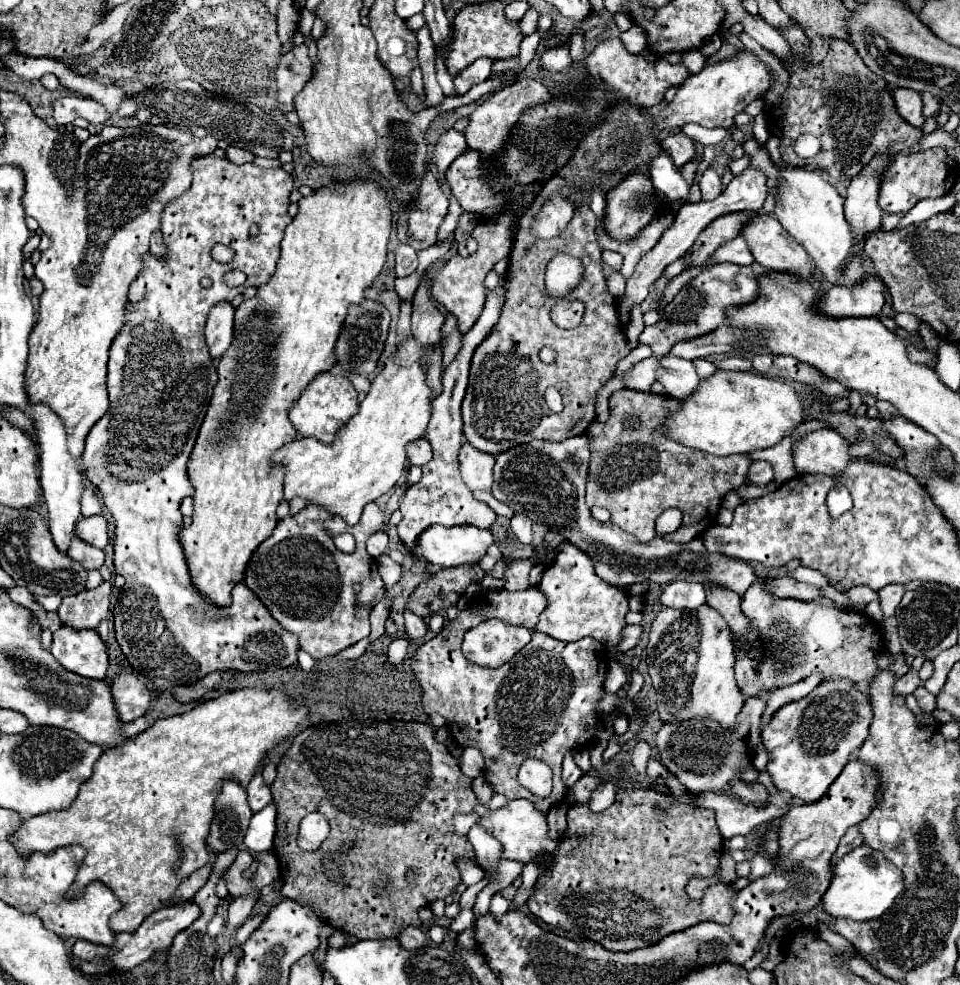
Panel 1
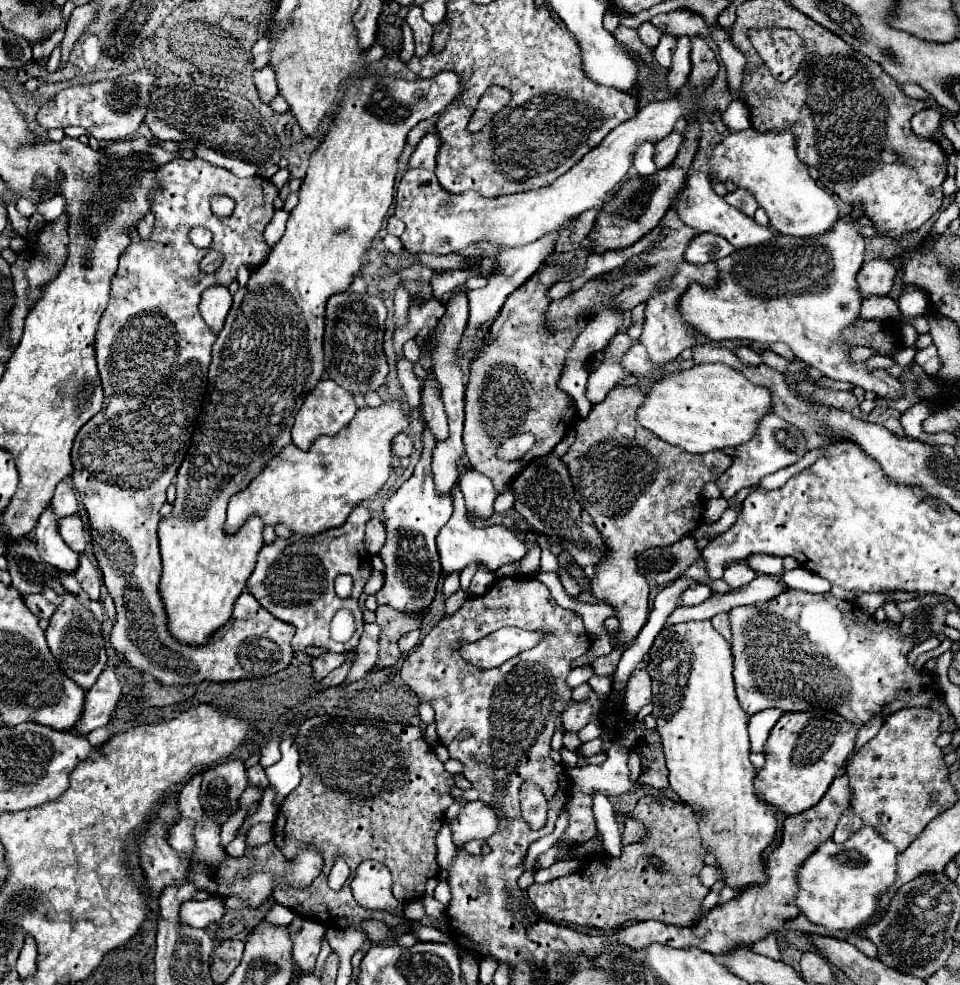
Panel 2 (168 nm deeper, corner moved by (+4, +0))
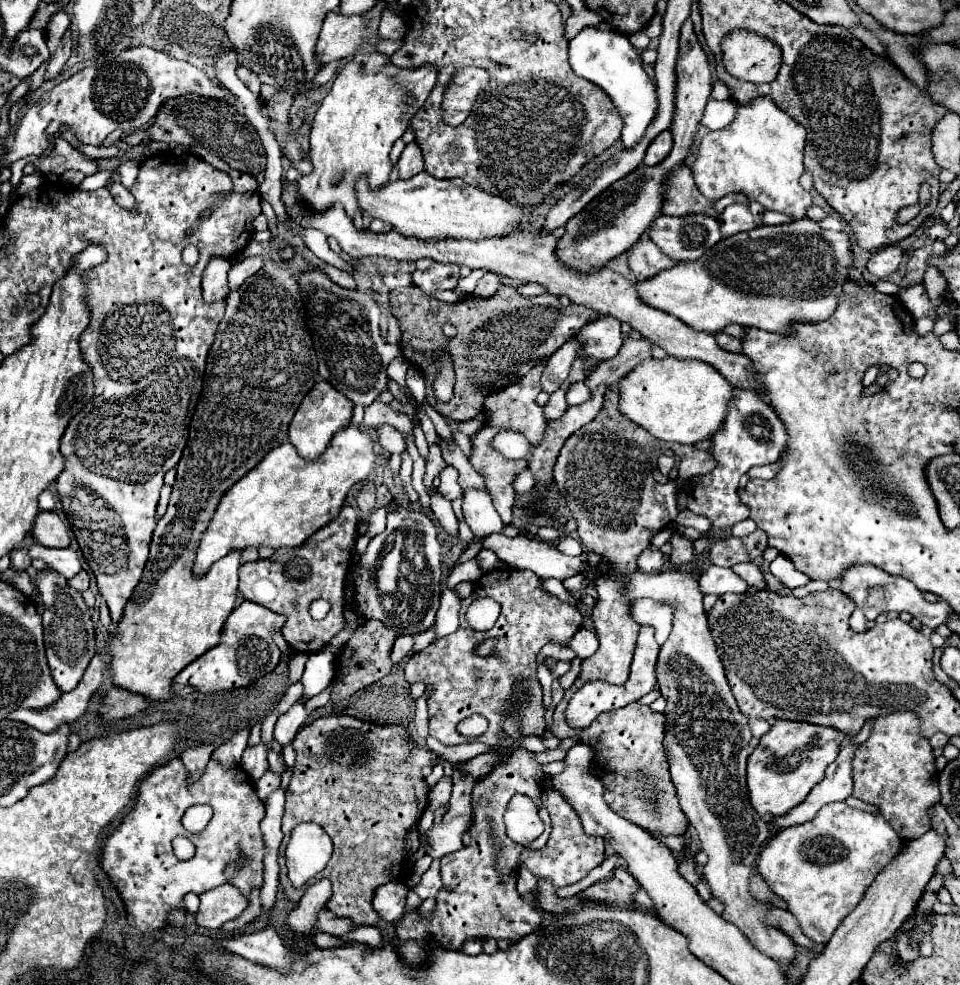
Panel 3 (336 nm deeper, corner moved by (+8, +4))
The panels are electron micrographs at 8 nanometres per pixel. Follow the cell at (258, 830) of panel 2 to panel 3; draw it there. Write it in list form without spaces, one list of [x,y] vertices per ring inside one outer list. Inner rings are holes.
[[[267,769],[267,771],[263,773],[263,777],[255,781],[255,791],[257,791],[257,795],[261,797],[261,801],[265,801],[265,799],[269,797],[269,793],[271,793],[273,789],[277,789],[279,785],[281,785],[281,775],[277,775],[277,773],[273,773],[271,769]]]

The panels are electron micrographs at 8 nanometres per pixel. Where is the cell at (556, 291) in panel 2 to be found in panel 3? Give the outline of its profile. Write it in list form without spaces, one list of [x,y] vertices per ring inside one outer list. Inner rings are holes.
[[[523,283],[517,287],[517,291],[523,295],[523,297],[537,297],[537,295],[543,295],[545,293],[545,287],[537,285],[537,283]]]

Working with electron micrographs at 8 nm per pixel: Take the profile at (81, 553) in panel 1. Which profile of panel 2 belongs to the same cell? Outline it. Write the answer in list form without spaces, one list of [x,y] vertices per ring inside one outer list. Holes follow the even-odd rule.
[[[81,555],[81,561],[79,561],[79,569],[73,573],[77,577],[77,581],[83,585],[83,591],[89,595],[89,599],[99,599],[99,571],[93,567],[93,563]]]

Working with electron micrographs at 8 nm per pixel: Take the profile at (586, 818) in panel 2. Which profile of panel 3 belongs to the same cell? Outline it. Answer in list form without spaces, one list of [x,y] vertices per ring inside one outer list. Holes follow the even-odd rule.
[[[555,789],[543,791],[543,805],[547,807],[551,821],[553,821],[553,831],[547,841],[547,845],[539,851],[525,851],[521,857],[521,867],[531,871],[537,879],[549,879],[557,887],[565,887],[571,883],[581,881],[593,867],[601,865],[605,859],[605,845],[597,845],[595,837],[587,837],[583,833],[581,821],[577,813],[569,807],[567,801],[563,801],[561,793]]]

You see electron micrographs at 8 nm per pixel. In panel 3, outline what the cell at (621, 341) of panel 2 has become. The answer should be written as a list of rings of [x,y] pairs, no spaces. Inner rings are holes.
[[[573,383],[571,387],[569,387],[569,391],[567,391],[567,403],[569,405],[579,405],[579,403],[585,403],[587,399],[589,399],[591,395],[589,395],[589,389],[585,387],[585,383]]]

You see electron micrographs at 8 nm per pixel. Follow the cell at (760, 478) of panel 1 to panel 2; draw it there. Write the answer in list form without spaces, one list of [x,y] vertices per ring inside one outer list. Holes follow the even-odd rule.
[[[769,413],[761,419],[759,433],[747,445],[737,447],[737,455],[733,457],[733,465],[717,481],[721,495],[725,499],[731,499],[743,487],[755,487],[755,485],[759,485],[759,481],[765,475],[797,463],[805,453],[807,453],[807,441],[803,437],[803,431],[795,429],[795,425],[783,421],[781,417],[775,417],[775,413]]]

